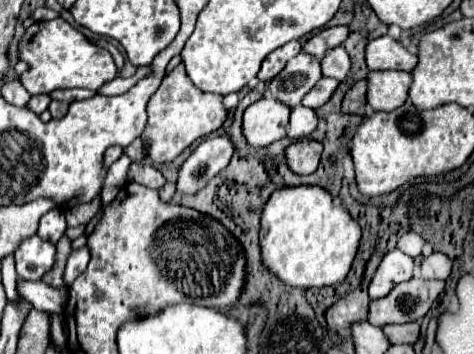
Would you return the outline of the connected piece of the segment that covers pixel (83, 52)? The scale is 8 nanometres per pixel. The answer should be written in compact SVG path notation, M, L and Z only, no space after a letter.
M63 18L49 22L35 22L25 30L19 42L19 60L29 64L29 70L19 76L21 84L31 95L49 94L56 89L84 88L96 91L117 76L111 54L91 44L79 30Z

